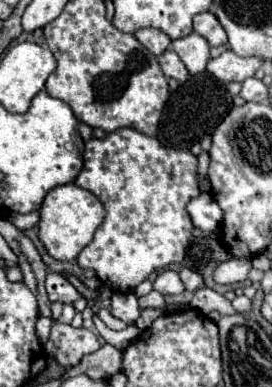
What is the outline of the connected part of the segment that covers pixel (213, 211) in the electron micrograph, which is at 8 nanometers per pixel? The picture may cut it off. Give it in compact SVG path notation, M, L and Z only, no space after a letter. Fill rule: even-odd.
M201 193L199 197L191 199L187 205L187 211L191 215L193 225L199 227L205 237L209 237L209 233L215 227L219 227L223 221L223 209L217 205L211 193Z

